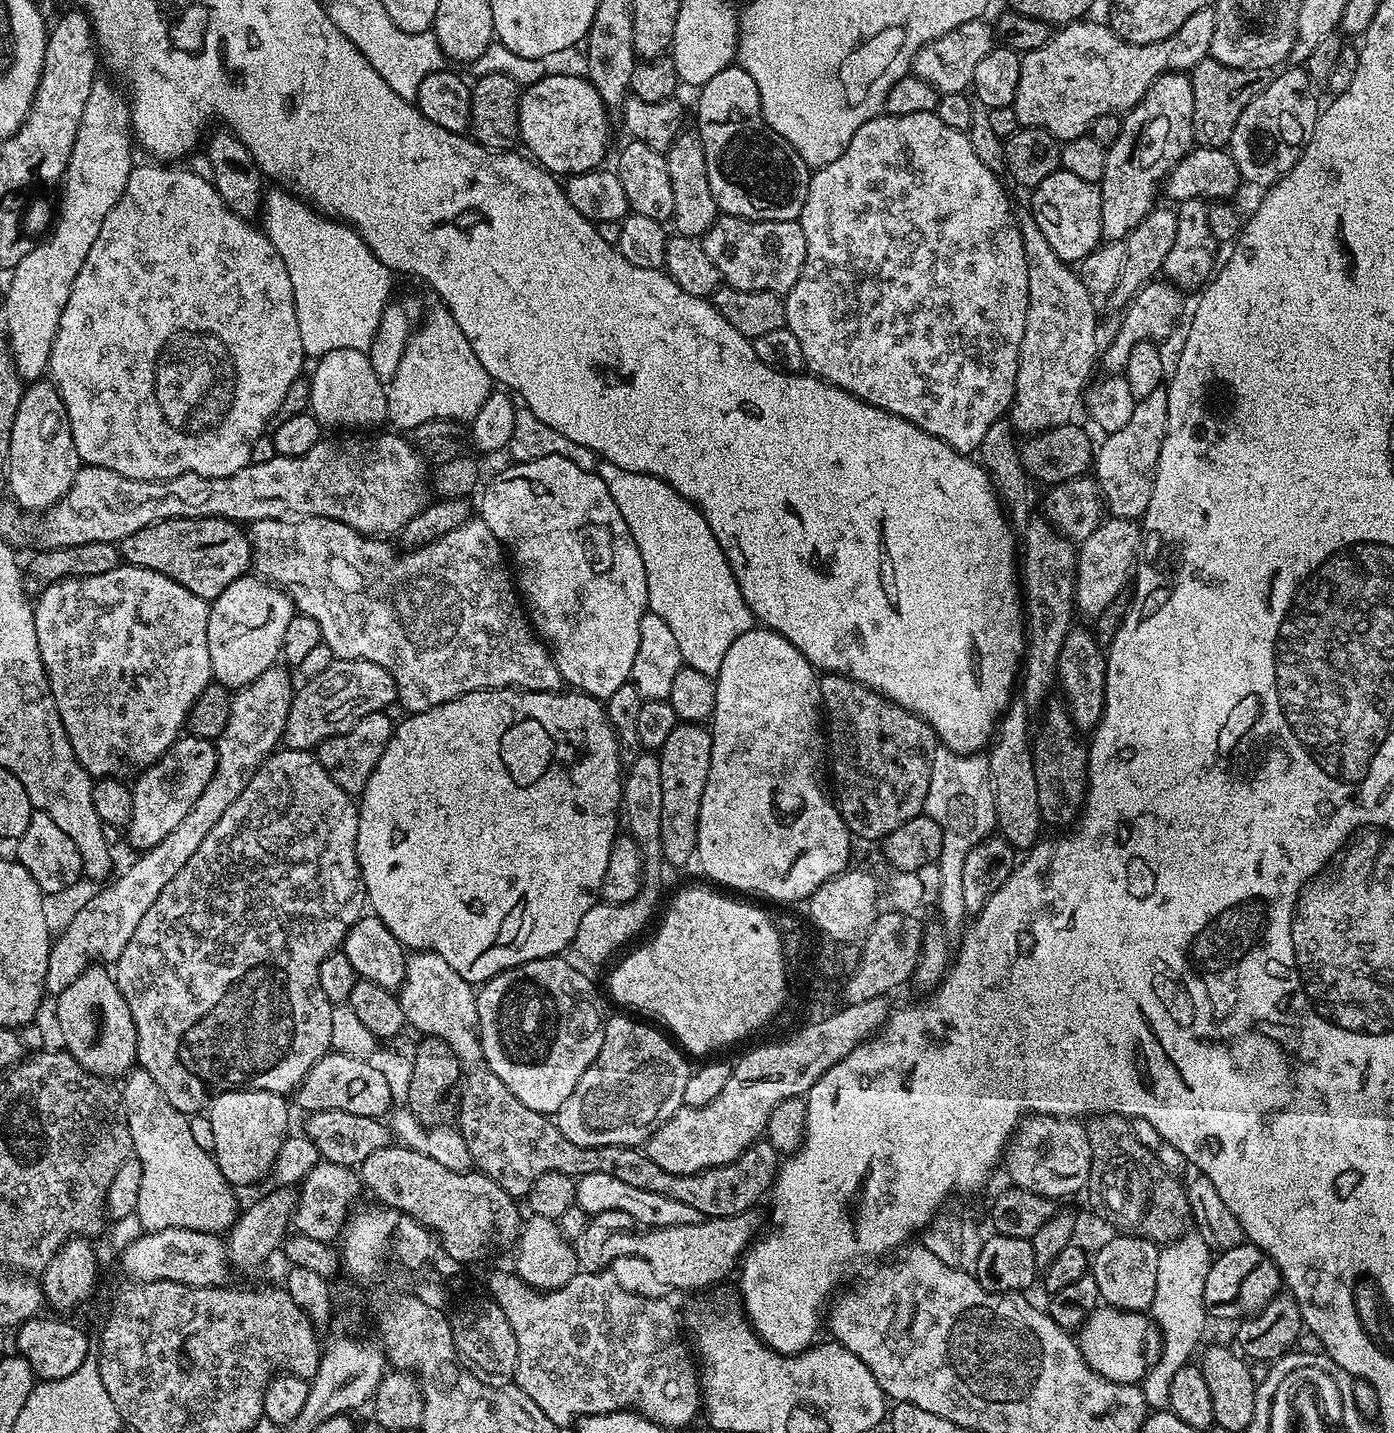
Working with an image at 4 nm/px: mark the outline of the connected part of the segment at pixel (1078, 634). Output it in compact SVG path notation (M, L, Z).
M1073 626L1062 642L1062 650L1058 654L1056 674L1059 689L1064 690L1063 703L1077 729L1095 729L1096 724L1102 718L1102 710L1106 702L1107 665L1108 657L1105 649L1096 641L1093 629Z

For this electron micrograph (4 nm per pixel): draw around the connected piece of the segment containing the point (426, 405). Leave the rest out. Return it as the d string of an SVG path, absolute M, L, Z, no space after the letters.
M435 306L428 312L428 317L419 321L418 327L408 339L402 360L398 362L398 370L394 378L387 385L388 393L388 419L387 423L393 429L411 430L422 426L422 422L431 420L459 420L470 422L482 410L482 402L494 391L494 381L487 370L478 362L474 350L470 350L470 342L466 334L458 327L458 322L443 306Z

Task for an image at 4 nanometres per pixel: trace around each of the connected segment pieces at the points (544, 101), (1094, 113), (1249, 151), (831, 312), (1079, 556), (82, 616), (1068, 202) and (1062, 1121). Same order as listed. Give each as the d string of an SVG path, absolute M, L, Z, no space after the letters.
M545 74L541 80L527 85L520 93L520 105L518 106L518 126L520 127L519 143L525 144L528 147L527 155L531 157L535 163L539 164L541 168L555 174L560 178L567 178L569 176L577 176L583 172L590 171L591 168L599 168L605 163L604 155L608 152L608 116L609 111L605 108L602 98L598 94L598 90L594 90L594 86L583 75L580 76L552 76L552 74Z
M1215 7L1198 10L1170 38L1149 44L1126 42L1104 22L1063 25L1046 46L1020 57L1022 74L1018 74L1018 94L1012 103L1018 122L1025 128L1045 128L1060 142L1085 135L1101 116L1133 108L1162 74L1188 74L1198 62L1209 59L1215 17Z
M1288 66L1284 70L1281 76L1280 73L1273 75L1270 86L1266 86L1266 90L1262 90L1262 94L1252 99L1250 106L1246 106L1246 110L1242 110L1242 118L1238 118L1238 126L1234 126L1234 134L1228 143L1241 177L1247 183L1249 180L1252 184L1271 186L1284 177L1296 165L1305 146L1310 142L1314 134L1314 126L1322 111L1322 104L1316 101L1316 96L1312 93L1314 81L1307 71L1300 66Z
M935 112L902 114L901 116L881 114L870 118L870 122L862 122L862 126L858 126L854 138L850 138L850 146L846 146L846 150L842 150L842 154L838 154L838 158L834 158L834 162L824 164L809 175L806 206L802 206L802 214L799 218L802 234L806 234L806 262L802 266L802 274L798 274L798 282L794 282L792 289L783 297L784 309L786 310L785 325L790 333L798 338L798 343L802 346L804 368L811 375L819 376L825 384L833 384L835 388L840 388L843 392L848 392L852 396L857 396L860 400L865 400L870 406L878 406L890 414L914 422L914 426L926 430L926 434L934 434L954 450L965 454L975 453L980 447L982 438L986 438L986 430L990 430L990 426L994 426L994 422L1001 419L1011 409L1014 390L1016 389L1016 375L1018 374L1018 354L1026 330L1026 310L1028 309L1028 295L1030 294L1030 282L1026 270L1026 250L1022 250L1022 234L1016 221L1016 212L1014 207L1012 208L1011 202L1008 201L1007 190L1000 185L1000 179L1001 177L997 173L991 172L986 166L982 166L978 154L974 154L974 146L970 142L967 132L959 132L953 130L951 126L946 126L946 122L942 122L942 118L938 118Z
M1117 516L1105 519L1092 531L1090 538L1079 541L1076 554L1076 606L1075 611L1089 618L1095 618L1118 598L1120 592L1129 587L1134 576L1136 558L1140 554L1140 529L1141 525L1135 520L1123 520Z
M121 563L120 567L110 570L110 574L75 576L69 580L54 582L35 597L32 613L34 614L34 630L38 634L38 650L48 675L48 685L52 691L60 721L76 755L76 761L87 770L89 776L128 778L128 775L131 777L137 770L146 769L155 760L162 758L162 754L166 754L166 750L170 750L172 743L179 740L185 731L190 710L202 694L202 690L206 690L206 686L213 683L210 642L206 642L206 626L210 618L209 601L198 598L198 594L190 594L186 586L178 586L178 582L166 578L166 574L158 574L149 568Z
M1058 170L1050 174L1038 187L1031 189L1032 205L1030 211L1038 222L1038 230L1050 242L1054 254L1066 262L1085 260L1101 243L1102 202L1097 185L1082 182L1075 174Z
M1029 1114L1016 1125L1016 1131L1010 1137L1006 1149L1008 1176L1013 1185L1022 1190L1030 1190L1039 1196L1072 1196L1075 1192L1083 1193L1090 1178L1090 1138L1088 1129L1079 1119L1066 1116L1038 1116Z

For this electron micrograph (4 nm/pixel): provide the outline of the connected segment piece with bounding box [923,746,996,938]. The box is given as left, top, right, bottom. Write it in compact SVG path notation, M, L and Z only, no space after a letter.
M943 746L937 747L934 762L931 763L930 787L923 813L934 819L942 829L942 854L937 860L941 884L938 920L949 937L956 938L961 935L969 915L963 901L962 885L966 856L978 842L993 833L996 825L992 775L987 755L956 753Z

